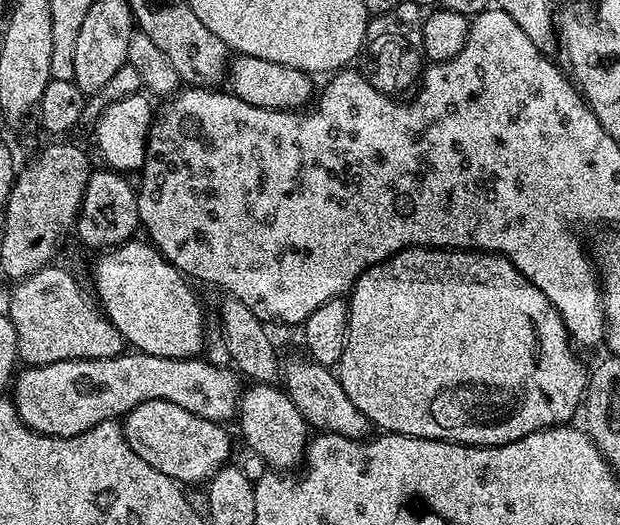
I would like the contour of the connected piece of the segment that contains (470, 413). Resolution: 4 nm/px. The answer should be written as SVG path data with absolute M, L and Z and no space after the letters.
M409 246L407 250L399 250L391 258L387 258L385 262L379 262L371 266L370 269L363 270L360 279L357 280L355 286L347 295L346 301L348 303L348 331L346 332L346 348L342 352L338 363L338 377L346 396L350 396L354 408L358 408L358 412L365 414L373 427L380 426L376 428L381 431L390 434L405 434L415 438L439 438L446 442L458 442L465 446L505 446L508 442L526 437L527 434L533 434L539 430L548 430L551 426L562 426L571 423L573 421L572 417L578 414L581 409L582 399L588 389L590 374L587 369L584 371L579 356L575 354L577 351L569 339L568 329L562 320L562 316L556 311L554 304L550 304L550 300L546 300L546 296L542 296L542 292L538 288L534 288L534 284L530 284L525 280L518 272L518 268L514 268L514 264L509 258L505 258L502 254L486 254L479 250L442 250L434 246Z

